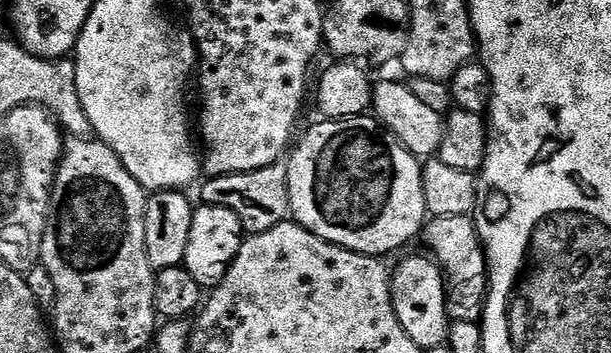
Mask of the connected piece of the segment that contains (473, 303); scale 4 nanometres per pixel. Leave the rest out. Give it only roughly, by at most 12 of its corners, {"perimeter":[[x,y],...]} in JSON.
{"perimeter":[[431,216],[421,233],[443,269],[447,314],[479,322],[487,256],[465,216]]}

